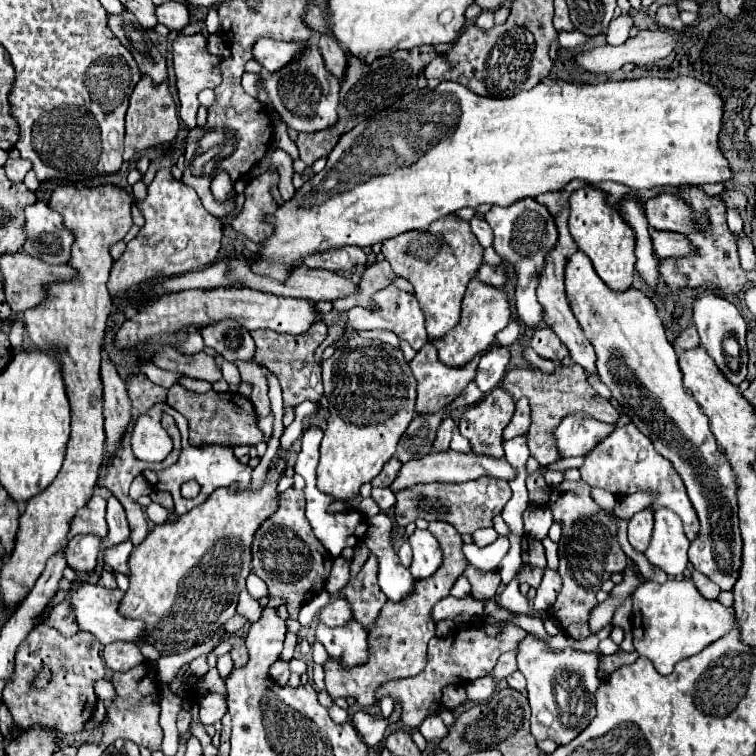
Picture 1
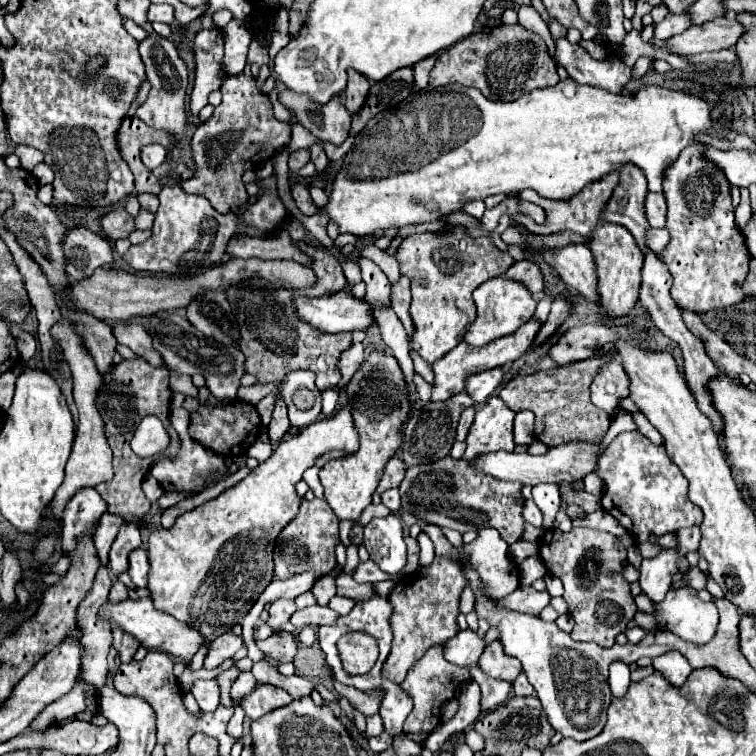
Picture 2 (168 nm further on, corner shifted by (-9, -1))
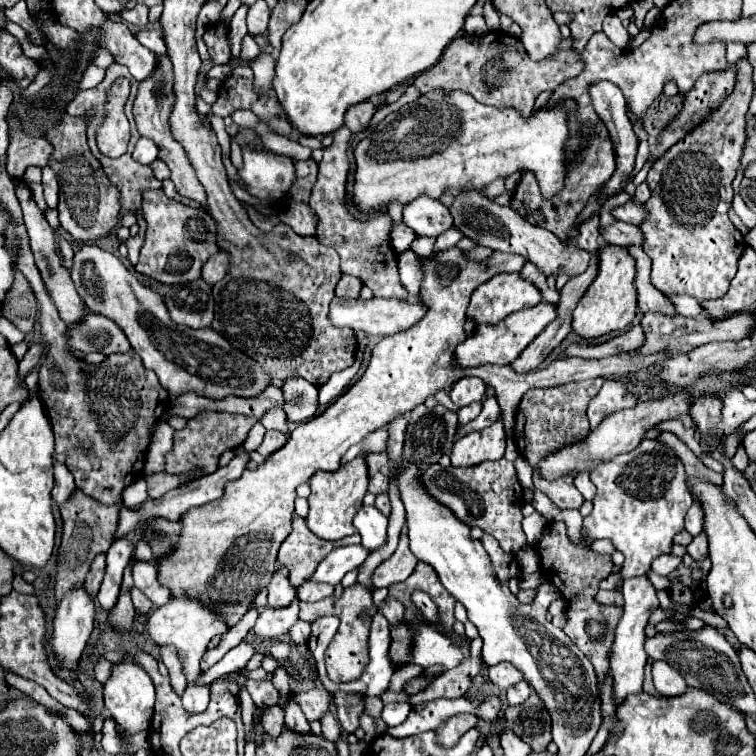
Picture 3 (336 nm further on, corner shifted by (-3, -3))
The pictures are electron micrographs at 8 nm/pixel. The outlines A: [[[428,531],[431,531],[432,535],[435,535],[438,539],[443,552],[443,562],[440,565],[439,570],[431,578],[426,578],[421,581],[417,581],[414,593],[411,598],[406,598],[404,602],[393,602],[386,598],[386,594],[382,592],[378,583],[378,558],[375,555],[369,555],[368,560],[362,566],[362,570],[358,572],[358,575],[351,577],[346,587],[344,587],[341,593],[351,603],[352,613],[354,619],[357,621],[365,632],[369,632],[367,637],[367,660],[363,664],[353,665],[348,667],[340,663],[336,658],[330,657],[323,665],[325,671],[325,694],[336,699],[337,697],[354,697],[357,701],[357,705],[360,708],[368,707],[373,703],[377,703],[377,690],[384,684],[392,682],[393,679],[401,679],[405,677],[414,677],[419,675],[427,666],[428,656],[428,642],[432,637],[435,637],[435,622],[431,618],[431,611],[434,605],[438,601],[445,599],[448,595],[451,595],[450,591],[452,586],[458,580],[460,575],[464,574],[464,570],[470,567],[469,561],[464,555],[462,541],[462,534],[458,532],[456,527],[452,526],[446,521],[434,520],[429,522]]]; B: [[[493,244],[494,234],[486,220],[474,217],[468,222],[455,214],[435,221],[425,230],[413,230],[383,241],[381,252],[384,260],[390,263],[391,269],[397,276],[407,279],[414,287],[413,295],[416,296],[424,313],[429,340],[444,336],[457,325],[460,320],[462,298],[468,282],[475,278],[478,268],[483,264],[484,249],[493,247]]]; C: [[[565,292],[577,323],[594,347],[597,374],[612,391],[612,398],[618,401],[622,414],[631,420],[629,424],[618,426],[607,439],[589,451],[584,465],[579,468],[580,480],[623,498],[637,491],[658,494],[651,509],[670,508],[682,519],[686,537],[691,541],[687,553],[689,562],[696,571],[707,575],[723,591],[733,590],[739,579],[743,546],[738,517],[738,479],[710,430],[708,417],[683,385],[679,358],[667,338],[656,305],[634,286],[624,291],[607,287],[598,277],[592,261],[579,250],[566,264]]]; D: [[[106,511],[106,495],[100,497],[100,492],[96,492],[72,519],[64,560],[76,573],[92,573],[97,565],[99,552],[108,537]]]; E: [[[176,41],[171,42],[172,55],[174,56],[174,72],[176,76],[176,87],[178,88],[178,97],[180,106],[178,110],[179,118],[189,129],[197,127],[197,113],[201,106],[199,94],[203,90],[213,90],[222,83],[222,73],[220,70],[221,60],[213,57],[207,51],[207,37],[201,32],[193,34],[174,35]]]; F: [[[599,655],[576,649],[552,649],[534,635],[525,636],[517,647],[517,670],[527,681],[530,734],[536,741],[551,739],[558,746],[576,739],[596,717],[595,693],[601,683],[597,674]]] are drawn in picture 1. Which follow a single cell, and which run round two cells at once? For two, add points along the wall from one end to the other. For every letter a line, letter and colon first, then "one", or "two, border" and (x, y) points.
A: two, border (389, 600), (383, 605), (374, 627), (369, 632)
B: two, border (469, 222), (471, 232), (483, 249)
C: two, border (631, 423), (649, 439), (652, 446), (678, 473), (699, 522), (699, 529), (691, 542)
D: two, border (69, 538), (75, 534), (89, 533), (96, 536), (102, 542)
E: one
F: one

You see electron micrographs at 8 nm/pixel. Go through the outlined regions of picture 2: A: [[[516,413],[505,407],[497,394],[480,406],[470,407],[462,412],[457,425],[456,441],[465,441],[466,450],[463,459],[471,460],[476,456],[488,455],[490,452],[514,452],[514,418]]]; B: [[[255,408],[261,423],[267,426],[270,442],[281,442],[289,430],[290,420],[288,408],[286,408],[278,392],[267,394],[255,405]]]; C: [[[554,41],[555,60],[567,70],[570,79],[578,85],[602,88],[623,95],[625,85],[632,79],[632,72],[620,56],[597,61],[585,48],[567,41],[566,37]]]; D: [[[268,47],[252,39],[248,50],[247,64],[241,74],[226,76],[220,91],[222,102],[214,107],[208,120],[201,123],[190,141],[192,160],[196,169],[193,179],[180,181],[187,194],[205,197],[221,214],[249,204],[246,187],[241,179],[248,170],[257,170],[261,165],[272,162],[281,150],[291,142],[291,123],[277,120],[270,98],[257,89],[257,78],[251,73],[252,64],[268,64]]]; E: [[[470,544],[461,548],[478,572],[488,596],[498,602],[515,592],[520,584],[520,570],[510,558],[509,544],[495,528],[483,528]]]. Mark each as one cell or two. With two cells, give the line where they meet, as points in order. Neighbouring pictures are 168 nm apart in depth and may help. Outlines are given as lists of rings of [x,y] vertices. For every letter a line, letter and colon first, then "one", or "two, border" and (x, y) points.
A: two, border (477, 406), (472, 423), (465, 440)
B: two, border (274, 393), (273, 395), (276, 399), (267, 426)
C: one
D: one
E: one

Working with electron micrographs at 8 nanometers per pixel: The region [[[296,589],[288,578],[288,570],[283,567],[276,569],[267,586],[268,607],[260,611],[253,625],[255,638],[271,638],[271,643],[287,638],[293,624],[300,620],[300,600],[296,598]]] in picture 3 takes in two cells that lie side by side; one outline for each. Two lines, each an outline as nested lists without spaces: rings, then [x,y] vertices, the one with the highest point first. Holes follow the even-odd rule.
[[[283,567],[276,569],[267,586],[268,607],[279,609],[291,605],[297,595],[296,589],[288,578],[288,570]]]
[[[295,597],[291,605],[285,608],[265,607],[260,611],[252,632],[255,638],[271,638],[269,642],[281,640],[288,635],[289,630],[295,622],[300,620],[300,600]]]

